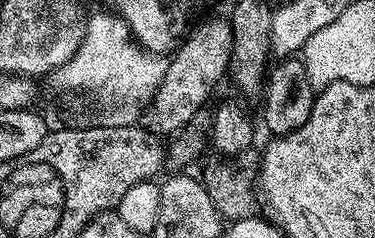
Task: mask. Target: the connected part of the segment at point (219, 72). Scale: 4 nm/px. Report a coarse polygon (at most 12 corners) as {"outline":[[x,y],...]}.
{"outline":[[213,17],[178,44],[155,94],[199,112],[231,69],[232,24]]}

